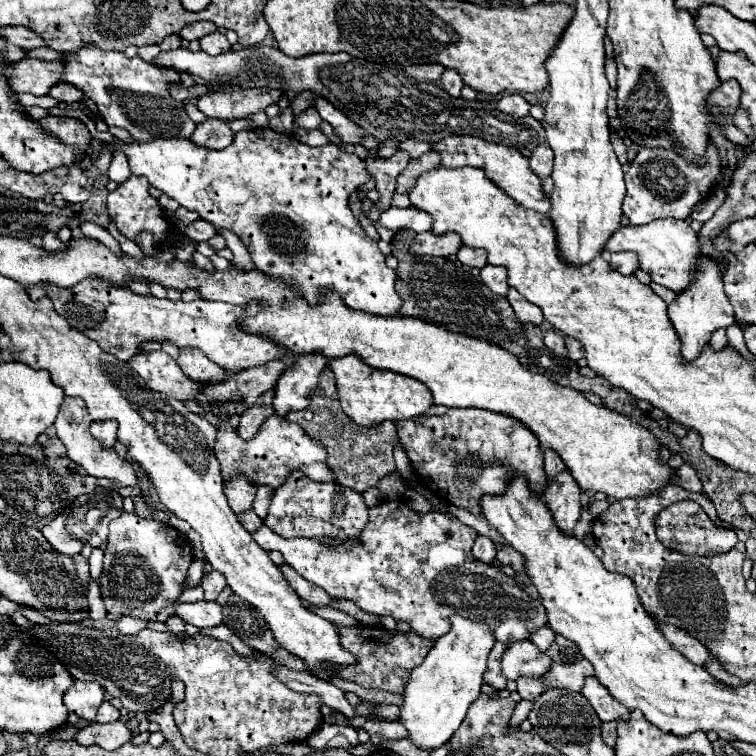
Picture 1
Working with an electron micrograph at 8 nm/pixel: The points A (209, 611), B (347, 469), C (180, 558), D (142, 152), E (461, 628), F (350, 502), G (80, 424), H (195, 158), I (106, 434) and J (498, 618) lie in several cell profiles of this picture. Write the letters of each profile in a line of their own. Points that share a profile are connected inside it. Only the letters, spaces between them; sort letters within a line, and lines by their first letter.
A
B
C
D H
E
F
G
I
J

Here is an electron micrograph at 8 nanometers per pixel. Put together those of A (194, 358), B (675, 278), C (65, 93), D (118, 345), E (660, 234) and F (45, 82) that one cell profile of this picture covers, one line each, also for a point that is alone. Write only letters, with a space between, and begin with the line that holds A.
A
B E
C
D
F

